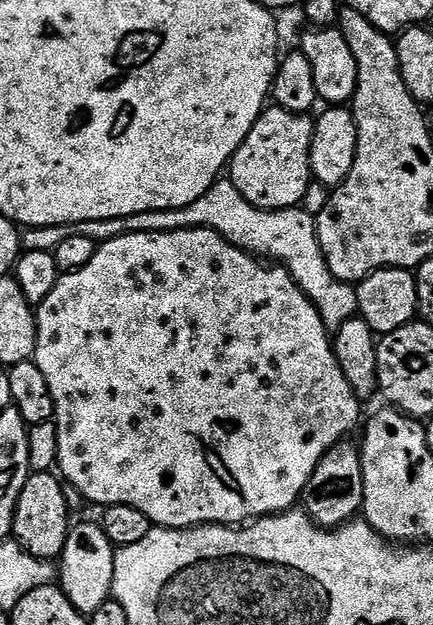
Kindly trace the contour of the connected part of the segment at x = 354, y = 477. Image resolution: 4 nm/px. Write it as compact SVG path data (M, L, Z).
M355 442L339 443L322 457L318 469L314 469L310 481L304 486L302 510L321 529L343 527L363 512L364 478L360 464L360 449Z

